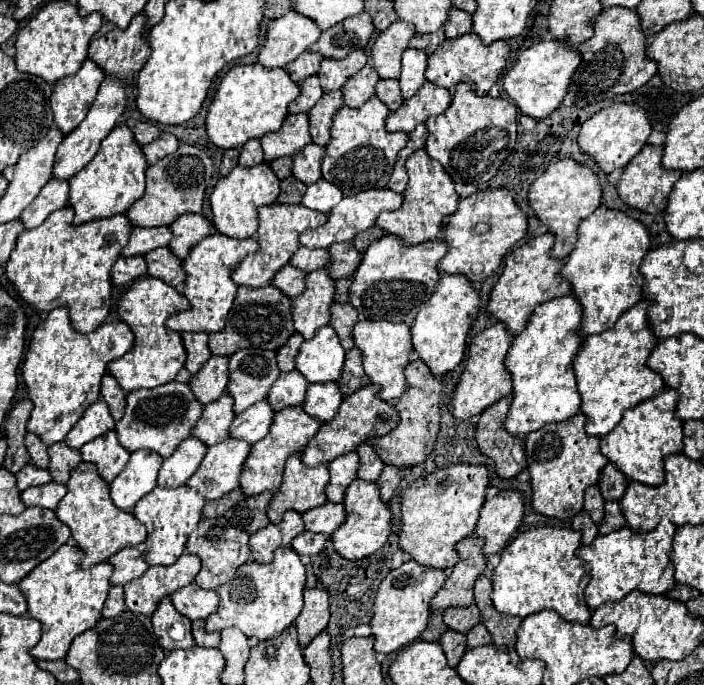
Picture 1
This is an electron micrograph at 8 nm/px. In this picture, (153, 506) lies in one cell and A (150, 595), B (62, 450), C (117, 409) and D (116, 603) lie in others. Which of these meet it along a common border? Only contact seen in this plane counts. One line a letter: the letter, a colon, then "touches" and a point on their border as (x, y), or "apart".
A: touches (168, 564)
B: apart
C: apart
D: apart

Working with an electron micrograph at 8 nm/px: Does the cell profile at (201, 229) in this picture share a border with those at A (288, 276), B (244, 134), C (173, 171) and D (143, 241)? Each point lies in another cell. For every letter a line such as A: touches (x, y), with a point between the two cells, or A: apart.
A: apart
B: apart
C: touches (184, 214)
D: touches (173, 236)

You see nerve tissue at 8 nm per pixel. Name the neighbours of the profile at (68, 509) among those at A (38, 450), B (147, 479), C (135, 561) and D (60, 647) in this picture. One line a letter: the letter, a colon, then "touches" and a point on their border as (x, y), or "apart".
A: apart
B: touches (115, 504)
C: touches (121, 549)
D: touches (84, 557)

